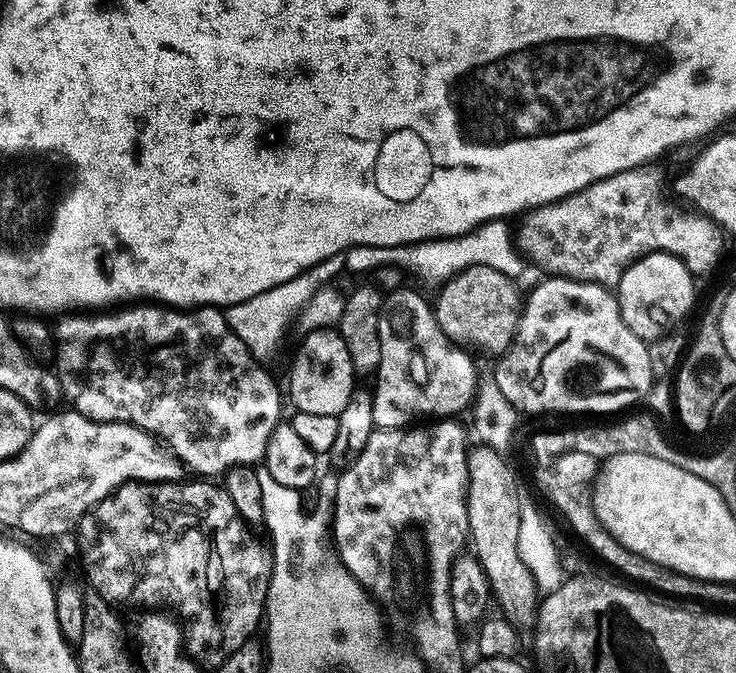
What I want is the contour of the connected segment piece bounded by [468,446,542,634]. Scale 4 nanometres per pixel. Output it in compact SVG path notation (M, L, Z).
M476 446L468 453L468 533L474 559L482 566L492 587L495 607L509 620L516 631L532 634L536 630L536 616L540 613L542 593L537 588L526 562L518 550L520 505L522 497L516 493L512 472L504 465L499 451Z

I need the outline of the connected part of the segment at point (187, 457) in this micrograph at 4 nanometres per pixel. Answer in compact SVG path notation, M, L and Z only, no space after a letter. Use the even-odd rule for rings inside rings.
M144 302L139 306L124 306L119 310L104 310L99 314L64 314L59 317L60 320L57 324L54 324L54 371L57 378L61 382L61 390L63 392L63 399L72 404L71 407L78 414L82 414L86 418L91 420L97 420L98 422L114 422L115 424L133 424L136 428L141 428L144 432L147 432L149 436L155 438L168 452L172 454L185 469L196 471L195 475L200 478L216 478L221 474L227 474L232 468L243 468L245 466L256 466L261 463L266 454L266 448L270 442L270 434L274 434L276 425L281 423L282 416L280 416L280 396L282 400L282 388L276 385L276 380L267 372L265 365L259 360L255 360L250 354L250 350L246 350L246 346L242 342L242 338L238 338L238 334L234 334L234 330L230 330L230 326L226 322L223 311L216 306L201 306L191 310L181 310L175 306L157 306L152 302Z

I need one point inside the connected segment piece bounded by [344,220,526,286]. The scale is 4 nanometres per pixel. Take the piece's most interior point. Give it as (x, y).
(492, 244)

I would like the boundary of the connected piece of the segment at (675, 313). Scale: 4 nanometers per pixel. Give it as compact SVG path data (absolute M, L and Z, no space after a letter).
M651 252L632 264L622 274L614 295L620 303L622 322L638 334L638 338L651 342L677 327L676 323L687 314L696 300L694 274L676 256L669 252Z

